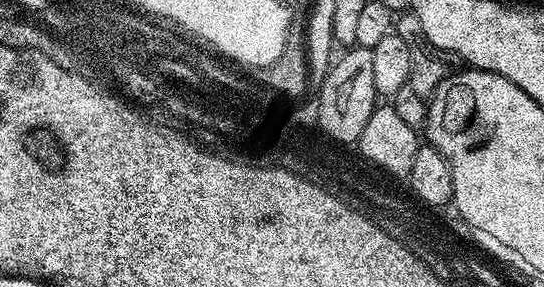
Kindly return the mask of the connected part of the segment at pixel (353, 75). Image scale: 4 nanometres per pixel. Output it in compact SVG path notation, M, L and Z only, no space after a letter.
M349 48L329 67L329 73L320 79L321 95L317 98L317 122L326 139L337 144L356 143L360 139L371 112L379 105L375 75L371 65L371 49Z

